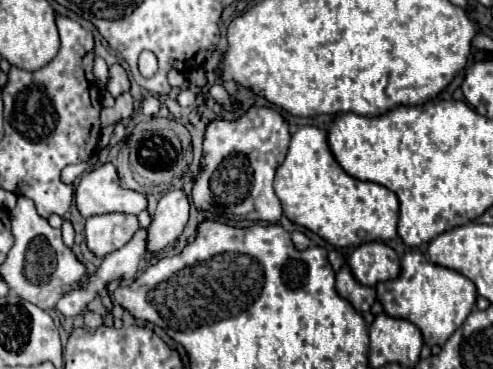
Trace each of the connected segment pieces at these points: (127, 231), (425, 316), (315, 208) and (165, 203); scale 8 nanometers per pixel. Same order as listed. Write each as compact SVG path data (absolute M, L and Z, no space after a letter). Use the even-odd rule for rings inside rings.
M106 213L86 219L86 245L96 257L124 247L140 229L136 215Z
M418 251L406 253L400 263L400 275L396 279L378 283L376 293L384 311L390 317L414 323L422 331L424 343L430 347L444 345L446 339L464 323L464 319L472 311L472 305L476 303L476 287L470 279L466 279L458 271L428 261Z
M300 127L292 135L288 155L276 169L274 191L282 203L284 215L292 223L306 227L334 247L354 247L396 237L398 197L378 183L350 177L330 153L324 129Z
M182 191L166 193L158 203L156 213L152 215L150 227L146 229L146 253L158 253L174 243L188 221L188 211L190 203Z

